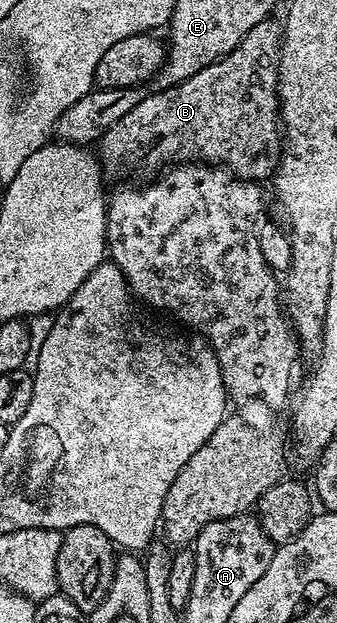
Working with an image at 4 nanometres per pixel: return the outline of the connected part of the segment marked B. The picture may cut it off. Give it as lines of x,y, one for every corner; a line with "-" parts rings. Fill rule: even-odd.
270,18
259,22
259,26
254,26
247,38
243,38
243,42
235,46
235,50
231,50
211,66
199,70
199,74
187,78
173,88
153,90
150,96
142,95
137,105
127,114
123,114
119,122
100,133
99,159
104,171
129,172
134,168
137,172
157,174
174,162
198,160
214,166
224,166
240,180
268,181
276,172
283,151
281,102
277,98
282,31
280,19

